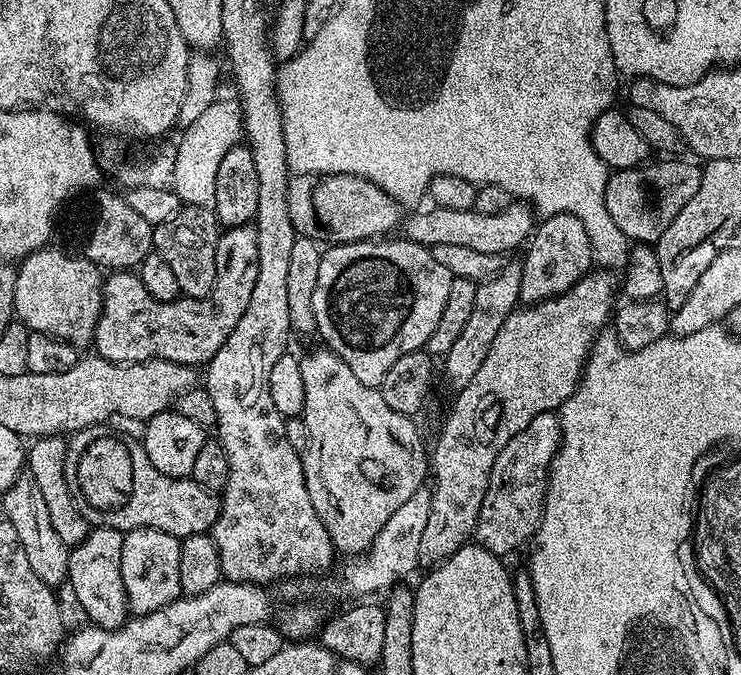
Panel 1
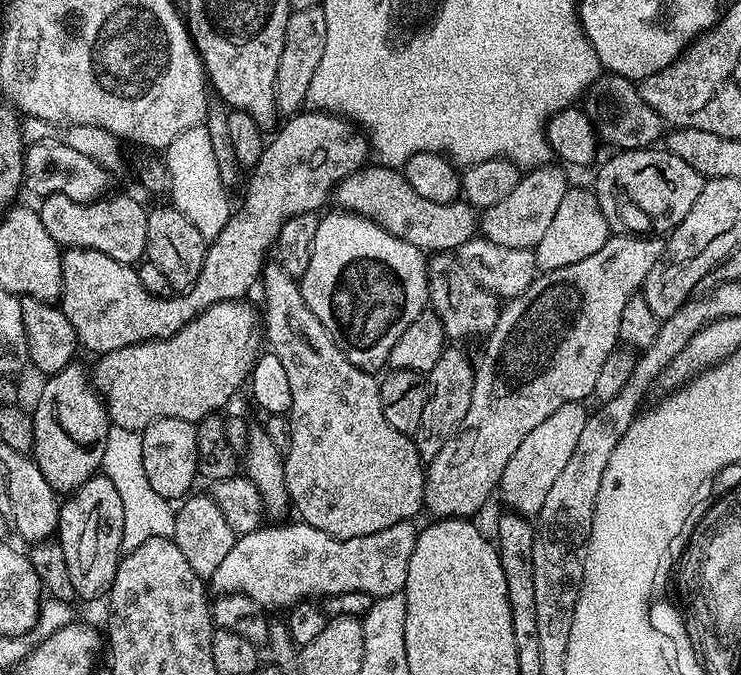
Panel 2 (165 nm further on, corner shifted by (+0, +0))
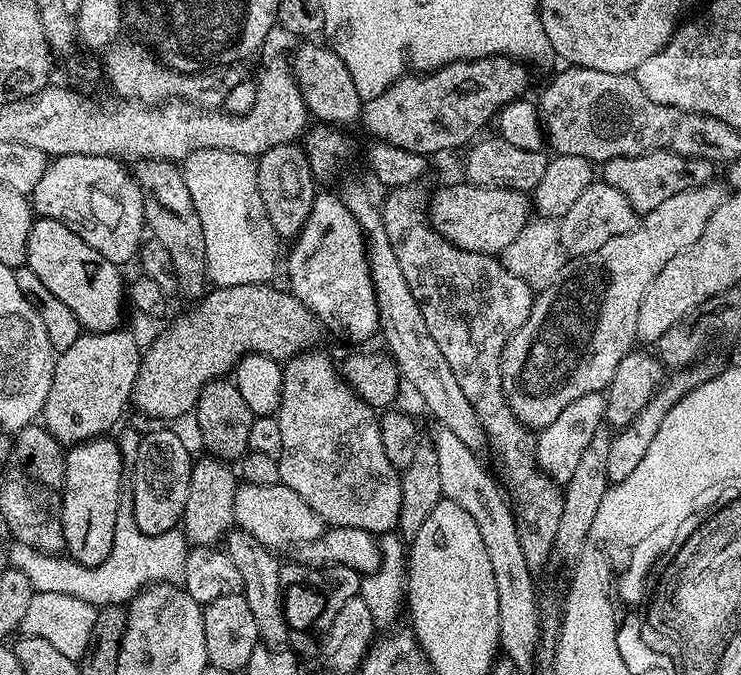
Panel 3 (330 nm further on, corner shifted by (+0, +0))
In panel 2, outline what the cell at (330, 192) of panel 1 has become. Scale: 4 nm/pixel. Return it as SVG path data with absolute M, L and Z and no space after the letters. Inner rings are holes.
M365 166L348 176L334 190L337 209L353 212L378 227L385 228L394 238L410 242L425 254L452 254L478 232L478 212L463 199L449 204L430 202L406 182L403 171L387 166Z

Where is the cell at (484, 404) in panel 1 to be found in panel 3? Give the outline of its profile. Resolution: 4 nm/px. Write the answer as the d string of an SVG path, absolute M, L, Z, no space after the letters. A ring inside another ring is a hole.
M715 183L703 184L700 188L682 190L678 194L674 194L674 198L666 198L666 202L662 202L662 206L658 206L653 212L643 213L639 217L636 227L631 228L626 234L618 234L618 238L610 238L610 242L598 246L598 250L594 250L590 254L569 259L550 282L550 286L546 286L546 290L535 293L530 318L526 318L526 322L522 322L520 329L508 339L502 350L504 393L508 399L510 410L514 410L514 414L525 426L533 430L550 426L550 422L554 422L554 418L558 418L558 414L562 414L562 410L566 410L566 406L570 406L570 402L574 402L574 398L582 398L582 394L603 393L607 389L608 383L614 378L614 370L618 370L618 362L622 362L622 358L626 358L626 354L633 351L634 345L637 343L638 306L642 302L646 290L650 290L650 282L654 282L654 278L658 278L662 266L666 266L666 262L670 262L670 258L674 258L674 254L682 254L682 250L686 250L686 246L694 246L694 242L698 242L698 238L702 238L702 230L706 230L706 222L710 222L710 216L714 214L714 210L718 210L722 199L722 192L719 192L716 187Z

